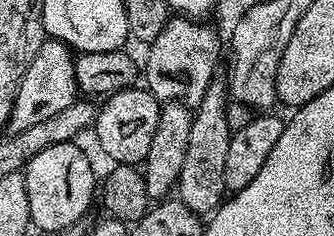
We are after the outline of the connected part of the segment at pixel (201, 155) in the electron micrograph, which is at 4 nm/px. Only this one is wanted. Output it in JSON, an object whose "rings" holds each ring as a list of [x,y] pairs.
{"rings":[[[213,81],[209,85],[205,97],[201,97],[198,107],[194,108],[193,111],[191,128],[189,129],[189,149],[185,153],[185,165],[179,174],[177,198],[180,203],[185,204],[189,210],[200,217],[207,217],[218,211],[224,202],[225,192],[227,191],[227,186],[225,185],[225,160],[229,154],[229,141],[233,134],[226,120],[228,102],[229,92],[226,82]]]}

